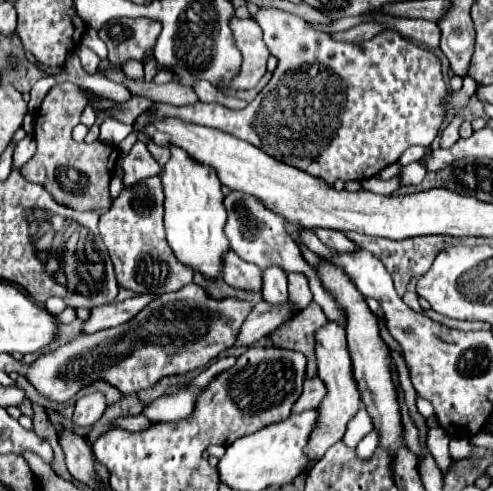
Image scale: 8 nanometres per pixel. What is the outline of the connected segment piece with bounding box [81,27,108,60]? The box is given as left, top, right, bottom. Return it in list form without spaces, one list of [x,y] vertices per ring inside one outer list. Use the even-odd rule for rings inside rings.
[[[90,27],[87,28],[81,43],[92,49],[100,57],[101,60],[107,58],[108,49],[106,47],[106,44],[99,38],[96,30]],[[89,31],[95,31],[95,32],[89,32]]]

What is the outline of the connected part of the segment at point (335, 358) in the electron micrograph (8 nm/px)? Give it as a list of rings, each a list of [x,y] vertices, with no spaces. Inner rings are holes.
[[[328,321],[326,325],[322,325],[322,329],[318,329],[318,333],[314,335],[316,341],[316,365],[318,365],[318,377],[326,383],[326,397],[320,403],[318,411],[318,425],[314,429],[314,433],[310,435],[310,443],[306,453],[312,459],[320,459],[328,447],[332,447],[336,441],[342,439],[344,431],[346,431],[346,423],[356,415],[356,411],[362,407],[360,401],[360,393],[358,387],[354,385],[354,375],[352,375],[352,361],[346,349],[346,333],[342,329],[342,325],[334,325],[334,321]]]

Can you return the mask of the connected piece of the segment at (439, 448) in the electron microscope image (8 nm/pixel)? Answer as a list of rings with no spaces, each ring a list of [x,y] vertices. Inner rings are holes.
[[[430,427],[428,429],[428,447],[434,453],[434,459],[442,473],[448,473],[450,469],[450,453],[448,453],[448,433],[442,431],[442,427]]]

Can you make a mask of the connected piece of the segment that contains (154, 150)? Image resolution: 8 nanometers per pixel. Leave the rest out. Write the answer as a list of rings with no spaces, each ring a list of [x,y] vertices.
[[[148,141],[146,143],[148,145],[148,149],[150,149],[150,153],[152,153],[152,157],[160,163],[160,167],[166,163],[166,159],[170,157],[170,151],[166,149],[166,147],[160,147],[160,145],[154,145],[154,141]]]

